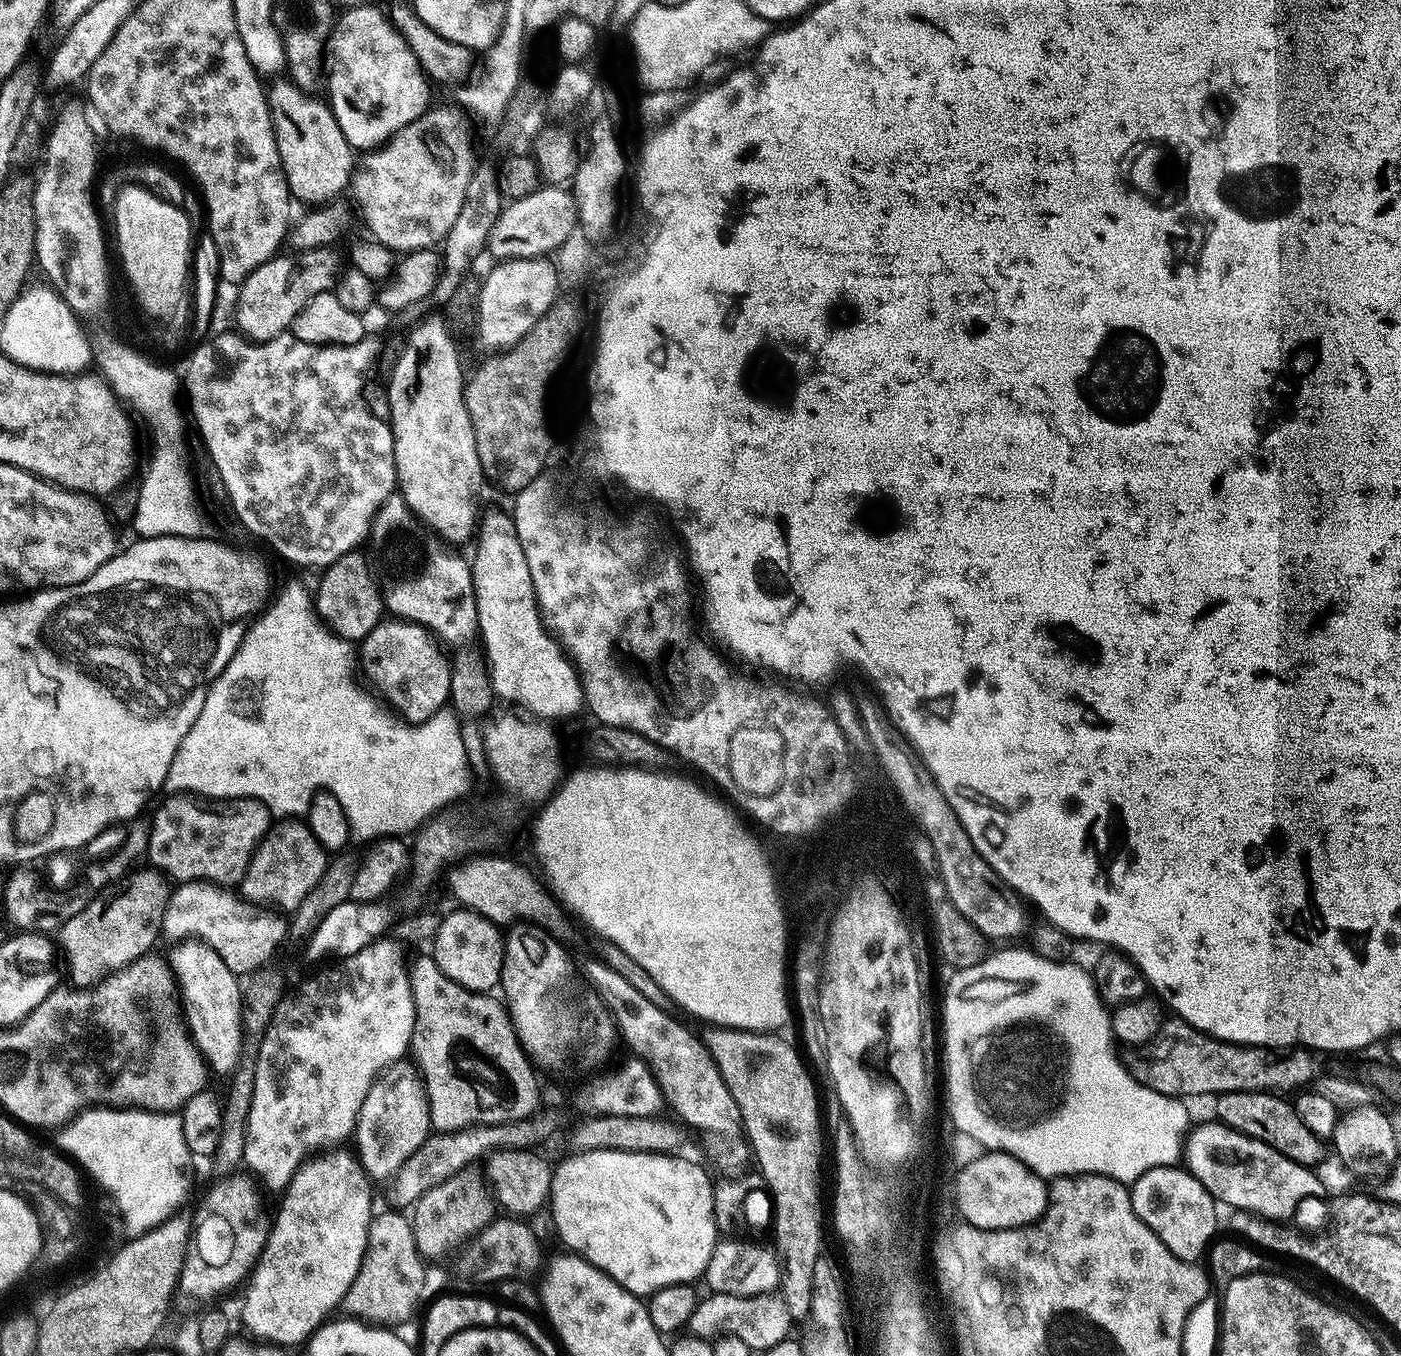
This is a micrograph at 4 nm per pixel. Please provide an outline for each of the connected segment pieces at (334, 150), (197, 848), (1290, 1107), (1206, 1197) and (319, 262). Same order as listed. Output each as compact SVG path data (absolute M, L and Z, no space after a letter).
M279 79L273 88L267 89L268 109L272 111L272 125L276 128L276 141L278 142L278 154L282 158L282 166L286 174L288 188L297 201L300 200L306 206L326 205L335 201L344 187L351 185L354 180L354 167L352 168L352 156L354 149L350 142L346 142L346 134L338 126L331 107L320 100L315 100L315 95L303 92L291 79Z
M168 794L163 798L160 809L150 819L147 863L176 882L205 880L211 884L239 885L260 839L274 823L274 817L264 803L260 800L218 800L211 805L213 808L208 808L209 801L195 794Z
M1224 1092L1215 1097L1215 1119L1221 1124L1230 1126L1250 1138L1258 1138L1258 1142L1266 1142L1266 1146L1274 1146L1286 1158L1299 1164L1317 1166L1324 1160L1325 1141L1306 1128L1302 1118L1298 1118L1295 1103L1291 1099L1283 1100L1280 1094L1270 1092Z
M1167 1164L1146 1170L1146 1174L1132 1181L1130 1191L1134 1214L1138 1214L1138 1218L1142 1218L1158 1238L1162 1238L1170 1254L1196 1262L1207 1253L1218 1232L1214 1200L1206 1186L1202 1186L1187 1167Z
M322 248L313 252L296 252L292 256L277 254L254 270L239 285L240 305L236 308L236 324L243 335L254 341L269 340L285 335L291 329L294 318L318 294L333 287L332 272L328 267L332 260Z

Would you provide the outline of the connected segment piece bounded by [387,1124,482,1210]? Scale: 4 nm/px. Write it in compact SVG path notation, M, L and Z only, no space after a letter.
M471 1124L470 1127L459 1128L456 1132L436 1132L429 1135L428 1140L422 1142L390 1177L387 1187L389 1186L388 1200L392 1204L389 1205L396 1210L411 1209L426 1190L473 1165L480 1154L480 1132L482 1132L481 1125Z

